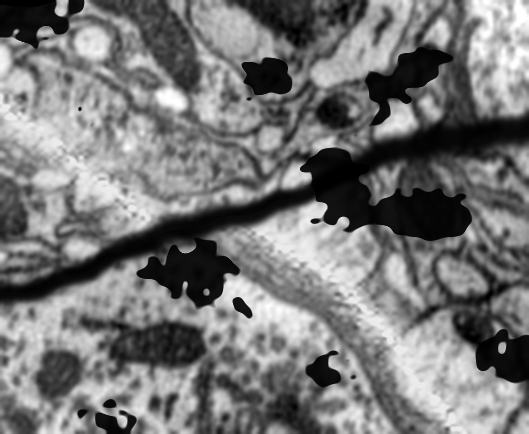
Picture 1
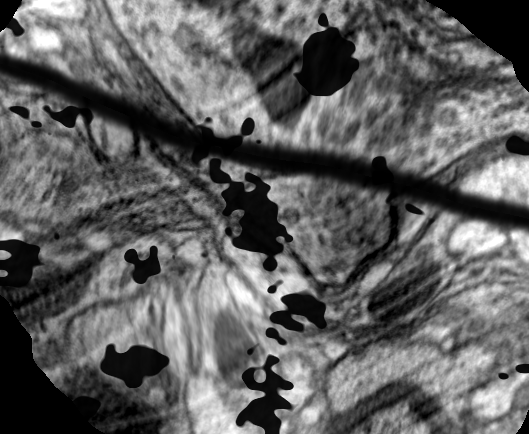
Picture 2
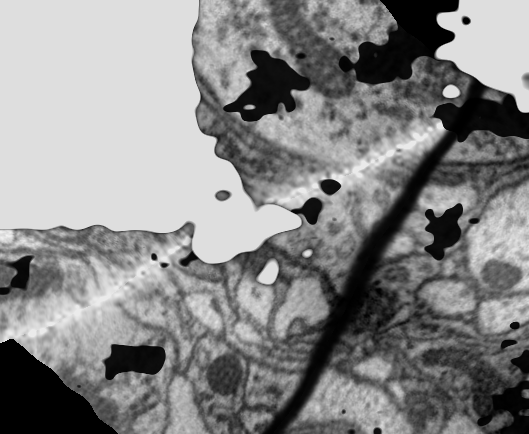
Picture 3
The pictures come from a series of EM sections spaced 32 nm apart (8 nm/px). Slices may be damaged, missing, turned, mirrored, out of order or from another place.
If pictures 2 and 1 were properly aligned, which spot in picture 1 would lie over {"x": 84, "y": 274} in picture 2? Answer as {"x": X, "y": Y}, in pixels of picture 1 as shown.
{"x": 184, "y": 63}

